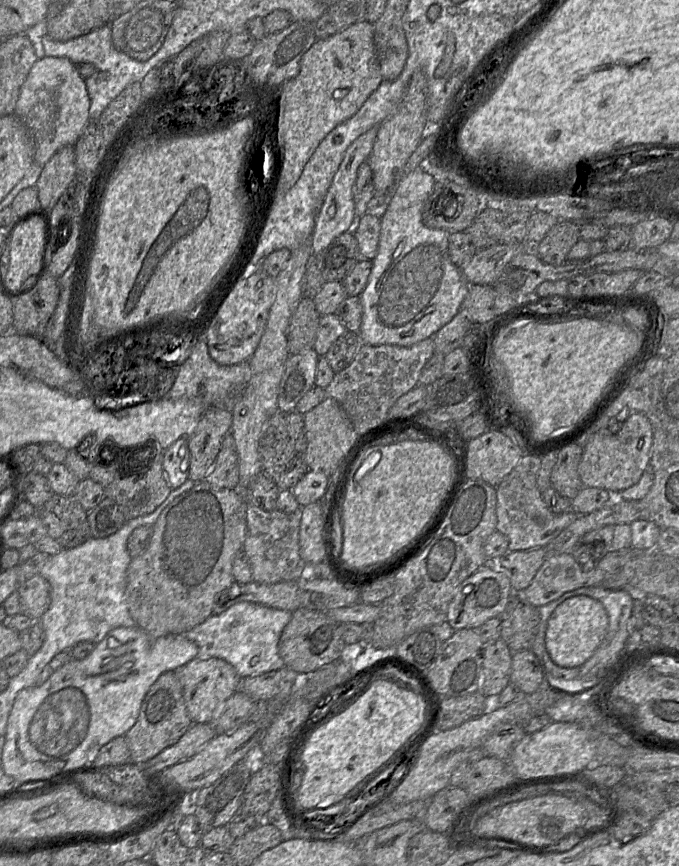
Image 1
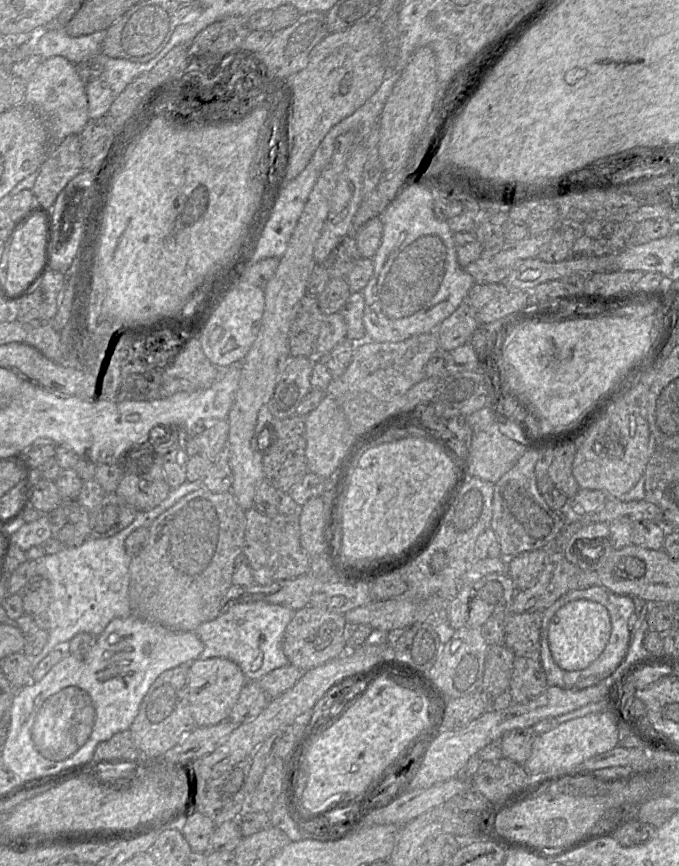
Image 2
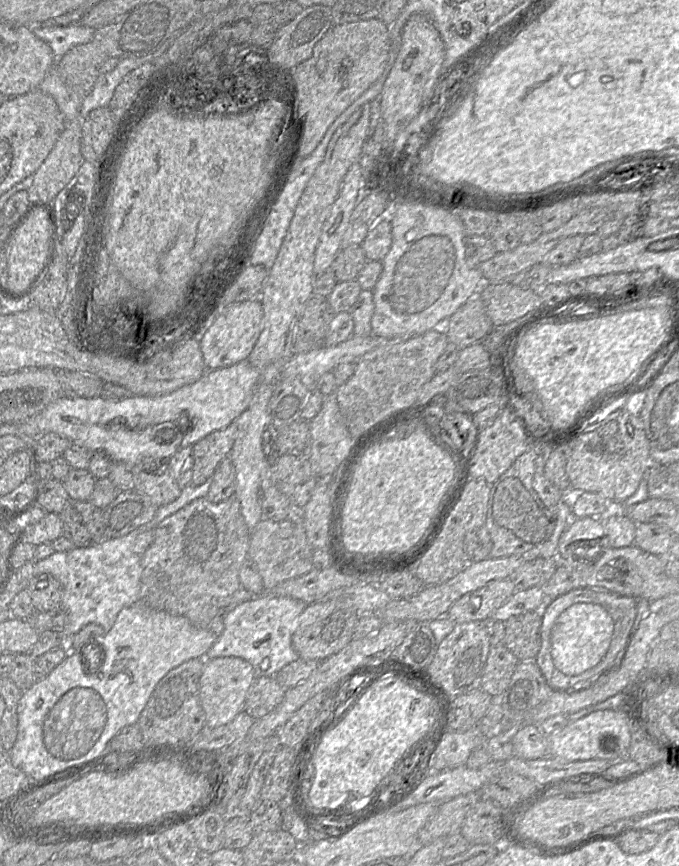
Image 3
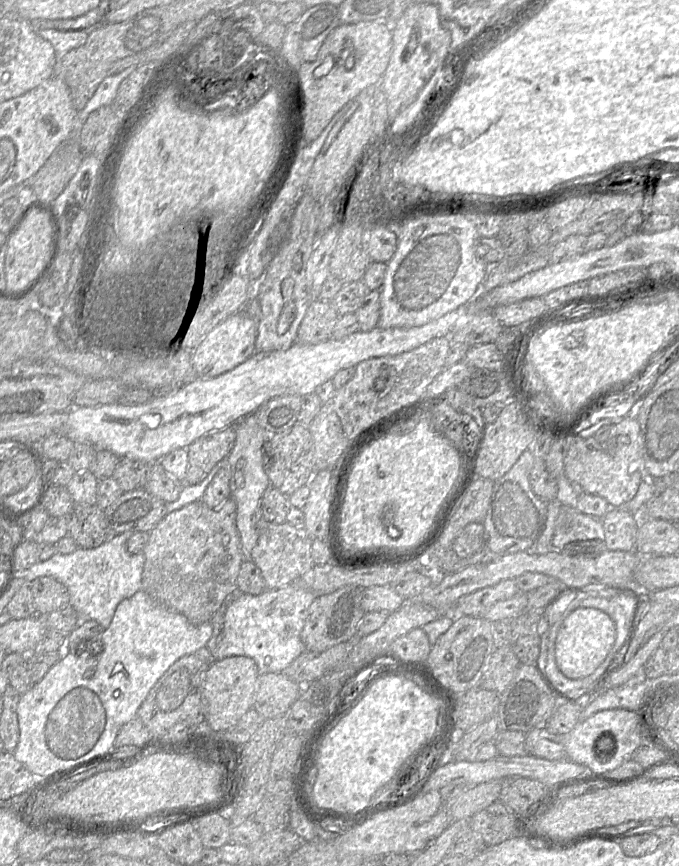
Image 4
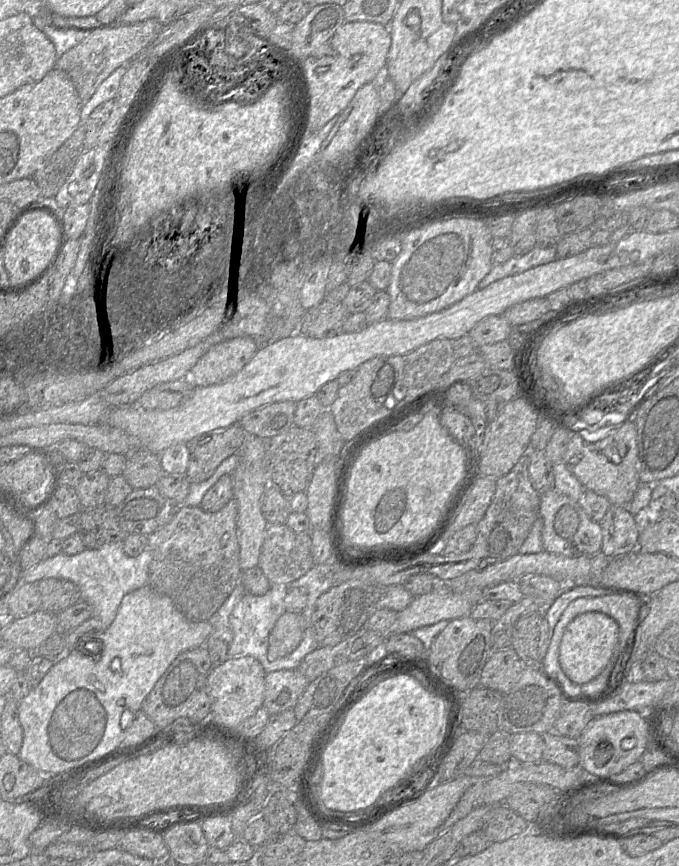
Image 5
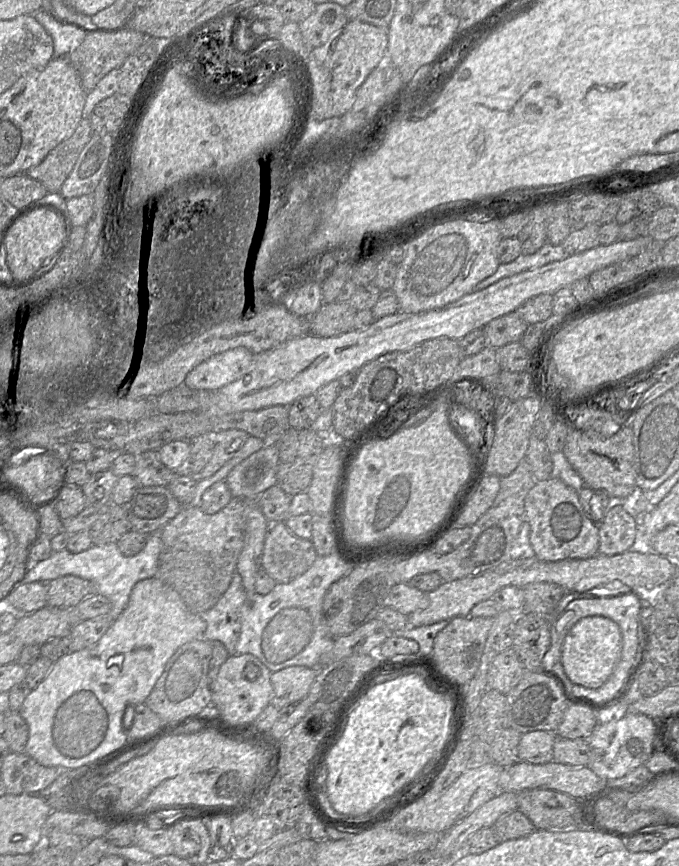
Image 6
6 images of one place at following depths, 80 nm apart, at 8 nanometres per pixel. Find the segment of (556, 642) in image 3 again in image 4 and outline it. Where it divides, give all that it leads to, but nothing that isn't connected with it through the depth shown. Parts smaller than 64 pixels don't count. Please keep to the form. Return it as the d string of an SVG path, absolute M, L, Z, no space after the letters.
M581 607L571 612L562 622L555 641L555 661L568 679L582 679L591 675L606 659L616 638L616 627L605 612Z

